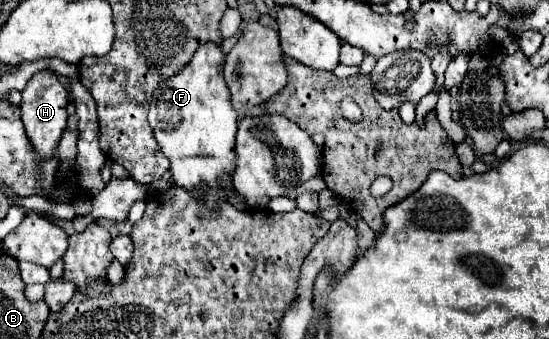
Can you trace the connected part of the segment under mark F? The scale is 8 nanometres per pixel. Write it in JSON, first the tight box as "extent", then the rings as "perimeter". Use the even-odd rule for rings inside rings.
{"extent":[148,45,238,209],"perimeter":[[[202,45],[180,75],[170,77],[160,89],[156,89],[148,111],[148,123],[160,151],[170,161],[174,183],[190,193],[202,189],[200,199],[208,209],[220,209],[220,203],[228,201],[228,193],[236,195],[232,175],[236,169],[234,137],[238,115],[230,103],[230,93],[220,73],[224,57],[226,55],[218,45]]]}

